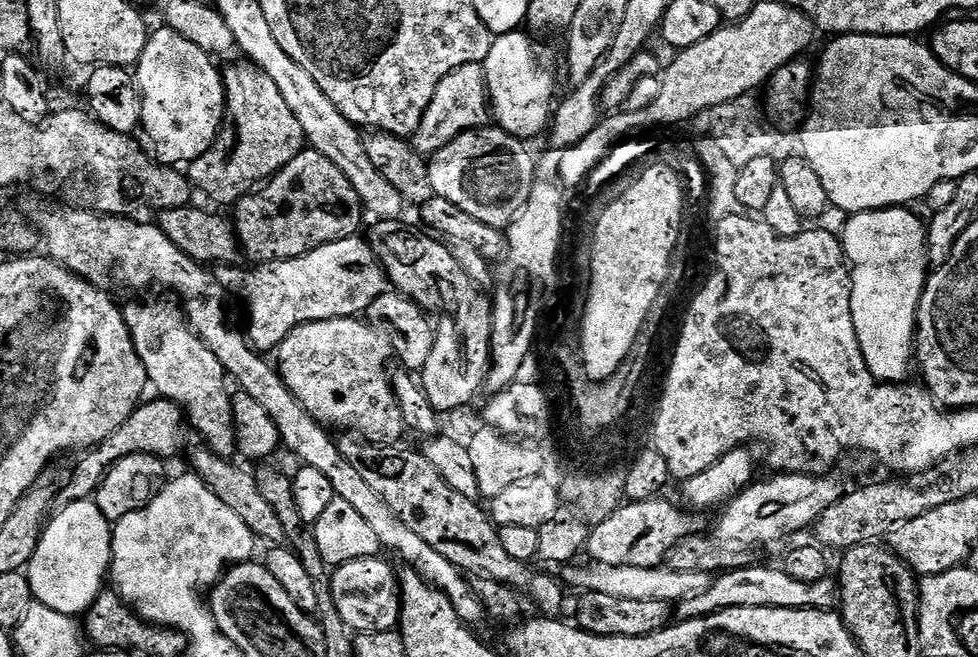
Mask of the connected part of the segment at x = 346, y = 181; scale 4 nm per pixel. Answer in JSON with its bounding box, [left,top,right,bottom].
[234,150,366,262]

